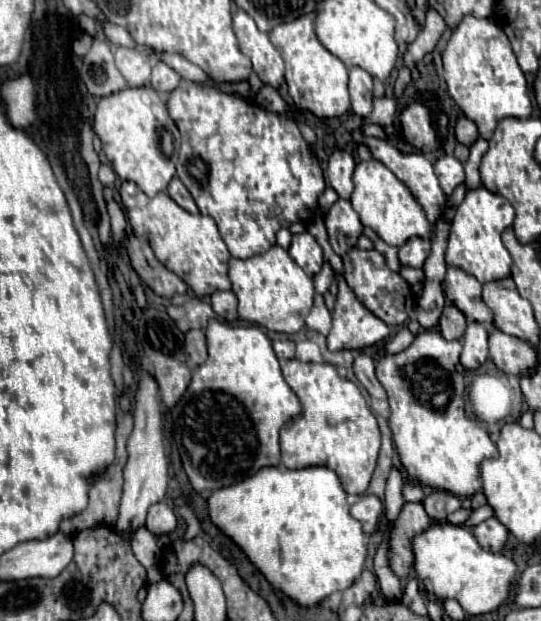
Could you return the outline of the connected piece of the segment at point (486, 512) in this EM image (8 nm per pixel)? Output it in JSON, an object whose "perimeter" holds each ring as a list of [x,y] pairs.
{"perimeter":[[[485,504],[485,506],[481,506],[481,508],[477,508],[477,510],[473,512],[473,516],[465,522],[465,526],[477,526],[477,524],[481,524],[483,520],[487,520],[487,518],[491,518],[491,516],[495,516],[495,514],[493,514],[493,508],[491,508],[489,504]]]}

